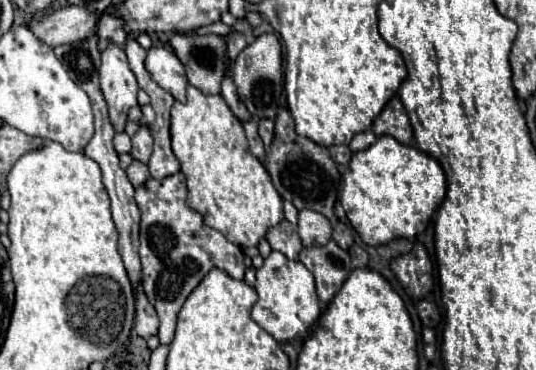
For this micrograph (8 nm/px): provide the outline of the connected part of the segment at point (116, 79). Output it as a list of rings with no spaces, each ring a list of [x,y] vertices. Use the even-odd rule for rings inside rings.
[[[109,45],[99,69],[101,93],[109,107],[109,121],[117,133],[125,131],[127,111],[137,105],[137,79],[127,63],[127,55],[117,45]]]

